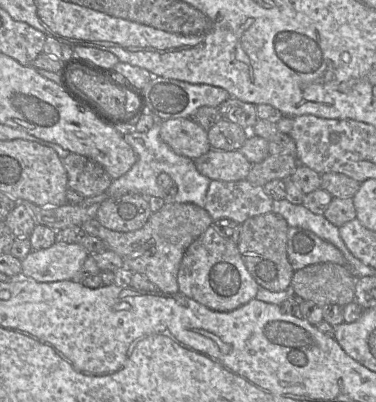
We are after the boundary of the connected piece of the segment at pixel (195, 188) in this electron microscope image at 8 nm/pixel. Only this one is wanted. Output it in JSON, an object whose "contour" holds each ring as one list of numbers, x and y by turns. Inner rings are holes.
{"contour":[[156,122,147,132,134,131,124,135,124,139,136,153,136,162,126,174,114,179,104,193,107,193,109,197,113,195,137,193,146,198,158,197,165,199,165,203,192,203,204,208,206,194,211,180,197,170,194,160,175,153,161,140,160,122],[161,173,168,174,175,183,177,192,174,197,167,195,167,193,158,186,157,177]]}

